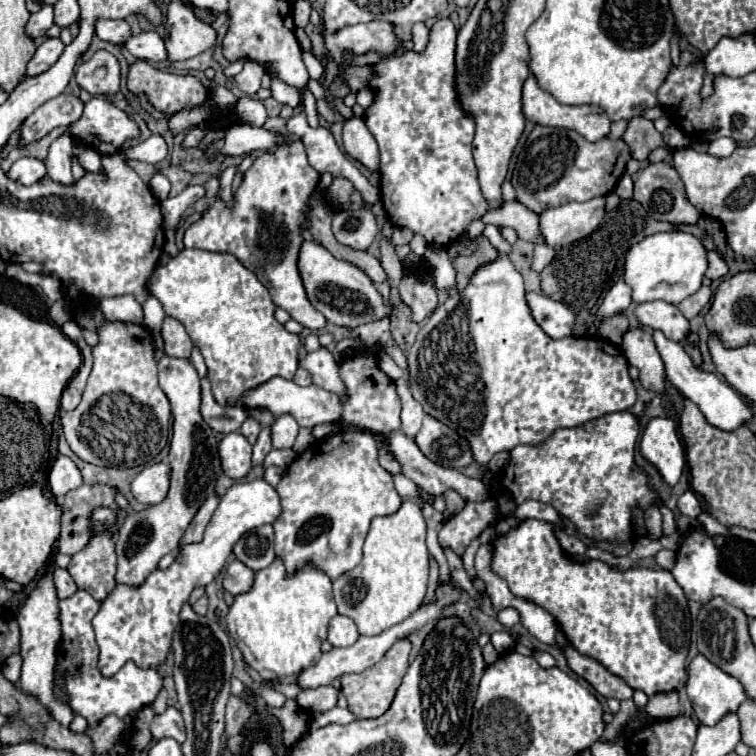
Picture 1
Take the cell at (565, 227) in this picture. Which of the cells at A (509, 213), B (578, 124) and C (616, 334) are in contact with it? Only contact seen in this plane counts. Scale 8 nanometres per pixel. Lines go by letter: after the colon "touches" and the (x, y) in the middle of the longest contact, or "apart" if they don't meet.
A: touches (537, 229)
B: apart
C: apart

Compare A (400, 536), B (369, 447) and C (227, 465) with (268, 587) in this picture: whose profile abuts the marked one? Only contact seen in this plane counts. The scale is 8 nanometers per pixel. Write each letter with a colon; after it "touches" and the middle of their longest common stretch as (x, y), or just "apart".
A: touches (334, 597)
B: touches (302, 565)
C: apart

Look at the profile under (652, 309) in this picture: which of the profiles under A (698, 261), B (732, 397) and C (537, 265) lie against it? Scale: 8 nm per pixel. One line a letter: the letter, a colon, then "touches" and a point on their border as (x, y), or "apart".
A: touches (658, 300)
B: touches (666, 336)
C: apart

